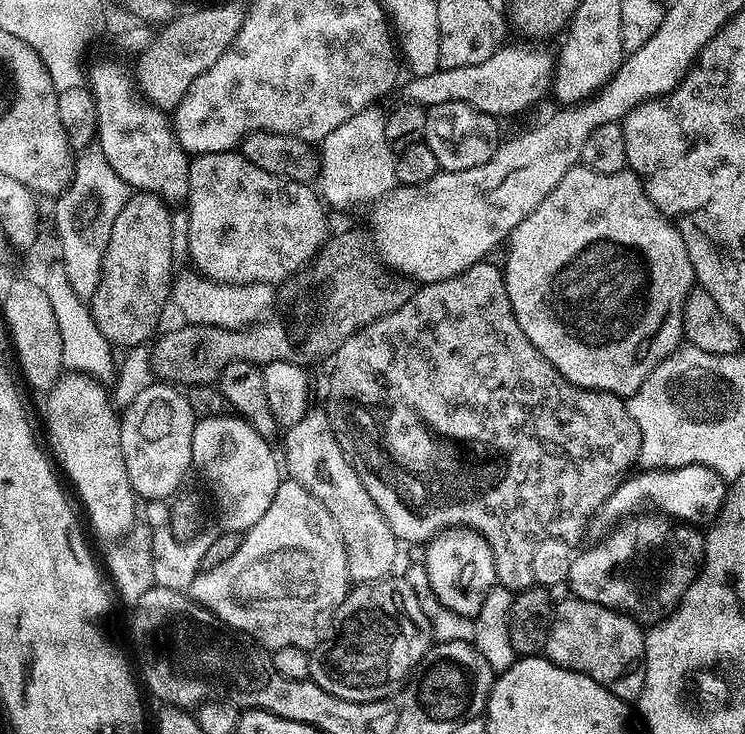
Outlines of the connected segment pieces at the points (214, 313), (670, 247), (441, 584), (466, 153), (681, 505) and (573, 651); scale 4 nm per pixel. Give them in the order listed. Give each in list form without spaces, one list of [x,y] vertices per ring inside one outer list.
[[[195,271],[174,280],[174,304],[180,307],[183,319],[190,324],[205,324],[233,330],[244,330],[257,323],[256,316],[272,308],[273,285],[270,284],[220,284],[207,280]]]
[[[577,166],[572,168],[538,206],[512,231],[506,241],[508,257],[502,263],[506,294],[510,294],[510,306],[514,310],[514,318],[518,318],[518,326],[522,326],[522,334],[534,347],[542,353],[562,374],[579,388],[592,388],[595,392],[609,392],[621,398],[633,396],[646,382],[650,370],[661,364],[666,357],[681,347],[684,340],[684,307],[686,298],[692,293],[696,284],[694,266],[690,266],[690,254],[686,254],[686,242],[682,242],[682,234],[676,229],[675,223],[664,216],[650,202],[650,198],[641,182],[631,170],[618,174],[598,174],[594,170]]]
[[[447,528],[428,541],[423,552],[424,569],[442,606],[450,606],[454,614],[469,618],[479,614],[482,602],[486,602],[486,594],[490,594],[490,590],[498,584],[494,554],[487,542],[480,537],[480,533],[470,528]]]
[[[442,102],[426,111],[426,130],[423,143],[434,150],[441,169],[445,172],[470,170],[470,166],[482,166],[499,150],[502,143],[497,117],[482,110],[474,110],[466,102]]]
[[[701,464],[638,472],[625,478],[614,490],[614,494],[606,498],[604,507],[594,517],[594,524],[608,530],[625,518],[636,518],[641,514],[659,514],[676,522],[704,526],[715,520],[720,513],[720,507],[723,506],[729,490],[729,485],[718,473]]]
[[[567,599],[555,605],[543,649],[547,659],[566,670],[594,678],[598,686],[610,690],[619,700],[639,701],[646,663],[646,632],[640,621],[633,620],[627,612],[615,612],[589,600]]]

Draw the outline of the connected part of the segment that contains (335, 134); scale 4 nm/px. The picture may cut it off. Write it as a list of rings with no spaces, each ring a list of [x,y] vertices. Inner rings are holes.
[[[373,106],[354,114],[354,118],[342,122],[338,130],[326,134],[319,145],[318,192],[329,209],[360,208],[363,204],[372,206],[397,187],[397,153],[392,151],[386,138],[385,113],[378,109]]]

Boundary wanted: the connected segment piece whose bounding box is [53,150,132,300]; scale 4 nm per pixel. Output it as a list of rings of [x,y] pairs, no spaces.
[[[88,150],[77,157],[71,182],[53,203],[54,224],[63,258],[60,266],[72,290],[83,300],[91,299],[100,285],[115,219],[131,193],[128,184],[111,169],[105,156],[98,150]]]

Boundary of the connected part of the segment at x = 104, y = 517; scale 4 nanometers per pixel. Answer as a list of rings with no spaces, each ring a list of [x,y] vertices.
[[[71,371],[61,375],[60,381],[46,394],[45,400],[48,400],[44,404],[44,420],[48,423],[47,447],[55,463],[62,472],[64,467],[69,482],[76,487],[76,492],[88,511],[88,520],[92,523],[93,530],[104,540],[114,540],[112,542],[119,541],[119,536],[127,537],[138,520],[138,497],[127,476],[126,462],[123,461],[122,446],[119,442],[121,417],[114,407],[109,389],[91,376]]]

